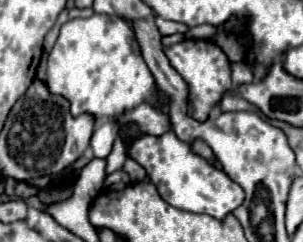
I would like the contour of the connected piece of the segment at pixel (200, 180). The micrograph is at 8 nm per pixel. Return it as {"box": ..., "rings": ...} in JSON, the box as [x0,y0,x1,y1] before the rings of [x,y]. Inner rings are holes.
{"box":[128,132,244,220],"rings":[[[170,132],[158,138],[150,138],[148,134],[140,136],[132,142],[128,154],[146,168],[160,196],[180,210],[208,214],[216,220],[224,220],[244,202],[244,190],[236,182],[232,182],[228,174],[224,174],[220,168],[210,166],[202,156],[194,154],[192,148],[186,146],[186,142],[178,142],[178,138],[174,138],[174,134]]]}

